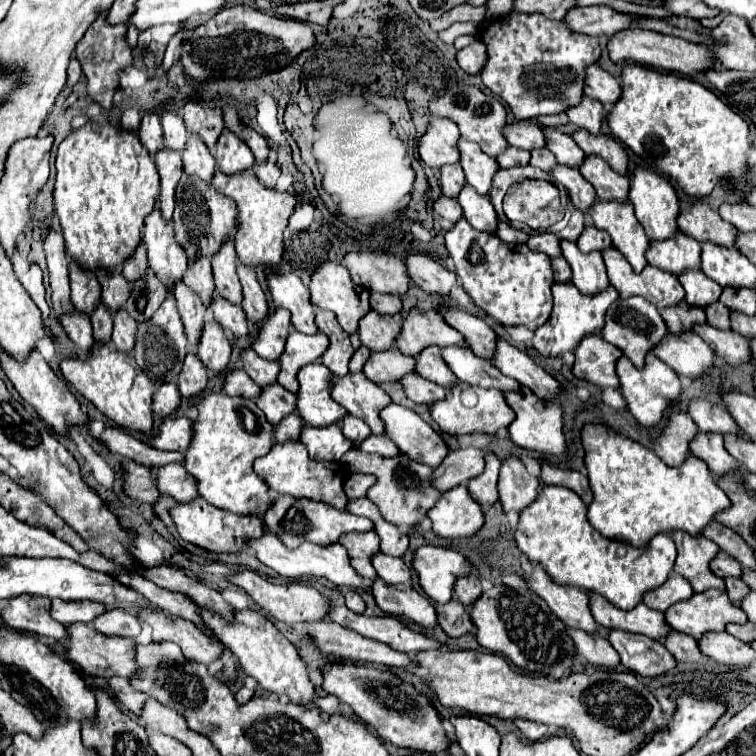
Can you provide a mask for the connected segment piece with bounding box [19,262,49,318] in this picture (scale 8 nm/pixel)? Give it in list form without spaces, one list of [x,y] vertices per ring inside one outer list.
[[[37,262],[29,264],[29,270],[19,278],[19,282],[29,292],[31,300],[39,306],[39,310],[43,312],[43,318],[47,318],[49,316],[49,306],[47,306],[47,300],[45,300],[45,286],[43,286],[43,280],[41,280],[39,264]]]

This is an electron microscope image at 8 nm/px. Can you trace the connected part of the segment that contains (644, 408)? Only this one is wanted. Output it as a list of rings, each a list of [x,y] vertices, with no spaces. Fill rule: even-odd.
[[[649,354],[649,362],[645,362],[645,370],[637,370],[629,358],[621,358],[617,362],[617,376],[621,382],[621,394],[631,410],[631,414],[639,420],[641,426],[645,428],[655,428],[665,420],[665,412],[669,410],[669,406],[673,402],[679,400],[681,396],[681,380],[679,376],[665,366],[659,358],[655,358],[655,354]]]

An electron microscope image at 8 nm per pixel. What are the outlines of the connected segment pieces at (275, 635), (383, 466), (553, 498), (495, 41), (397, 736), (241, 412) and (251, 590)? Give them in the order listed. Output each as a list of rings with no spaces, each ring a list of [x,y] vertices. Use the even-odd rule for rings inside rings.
[[[201,610],[201,614],[205,616],[205,624],[213,628],[213,634],[239,658],[245,674],[253,676],[263,690],[273,692],[279,698],[285,696],[289,702],[299,706],[315,706],[315,690],[307,674],[307,664],[297,654],[295,646],[267,618],[253,610],[237,610],[237,622],[225,626],[217,614],[209,614],[207,610]]]
[[[351,448],[345,454],[345,458],[341,458],[341,462],[347,464],[351,472],[373,474],[377,478],[377,484],[373,486],[373,490],[369,490],[367,498],[379,506],[379,510],[387,522],[391,522],[403,530],[417,526],[421,522],[421,518],[427,516],[427,512],[443,496],[443,492],[437,490],[431,482],[433,468],[421,466],[421,464],[413,462],[411,458],[405,458],[405,454],[399,454],[397,458],[381,458],[379,454],[365,454],[361,450]]]
[[[543,486],[537,502],[521,512],[515,542],[531,562],[543,566],[547,576],[559,586],[583,588],[585,592],[607,598],[621,610],[633,610],[649,590],[659,588],[673,572],[675,542],[671,536],[659,534],[649,548],[631,548],[627,544],[607,540],[587,522],[587,506],[571,490]]]
[[[511,12],[503,20],[487,20],[481,26],[481,38],[489,50],[489,60],[481,70],[483,84],[509,104],[517,120],[531,120],[543,114],[561,114],[569,106],[577,106],[583,100],[585,70],[597,64],[601,56],[601,44],[597,36],[575,34],[567,30],[561,20],[549,20],[541,14]]]
[[[351,662],[325,664],[323,666],[323,688],[335,694],[341,702],[349,704],[361,722],[373,726],[377,734],[393,746],[403,746],[423,752],[445,752],[449,738],[443,730],[437,710],[431,706],[425,694],[419,694],[411,684],[401,682],[389,668],[375,668],[373,664],[355,666]]]
[[[209,394],[197,404],[197,410],[199,416],[193,424],[193,442],[185,452],[185,468],[197,478],[201,498],[233,514],[263,516],[273,502],[273,494],[269,484],[253,470],[253,462],[273,448],[275,426],[257,404],[247,398]]]
[[[239,570],[229,574],[227,578],[231,584],[243,588],[259,608],[267,610],[275,620],[281,620],[285,624],[295,624],[295,622],[313,622],[313,620],[321,620],[327,616],[327,608],[329,608],[329,600],[319,594],[315,588],[299,584],[299,582],[291,582],[291,584],[271,584],[267,580],[263,580],[259,574],[251,572],[251,570]]]

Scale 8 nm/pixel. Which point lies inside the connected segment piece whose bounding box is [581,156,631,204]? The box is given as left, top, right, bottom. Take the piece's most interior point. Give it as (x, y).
(609, 186)

